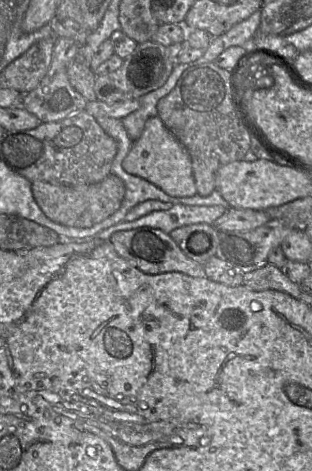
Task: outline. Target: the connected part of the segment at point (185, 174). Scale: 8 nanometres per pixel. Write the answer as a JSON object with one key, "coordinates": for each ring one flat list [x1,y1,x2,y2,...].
{"coordinates":[[150,117,144,130,122,162,123,169,154,184,172,197,191,197,197,194,192,161,187,149,165,127,160,117]]}

